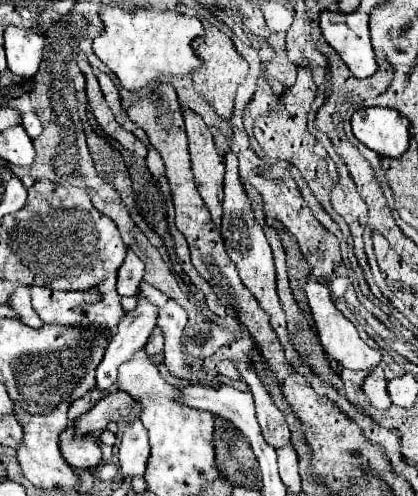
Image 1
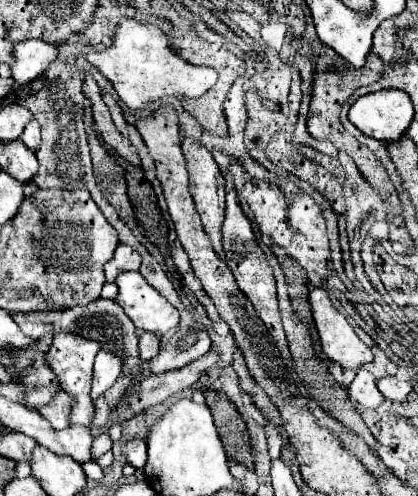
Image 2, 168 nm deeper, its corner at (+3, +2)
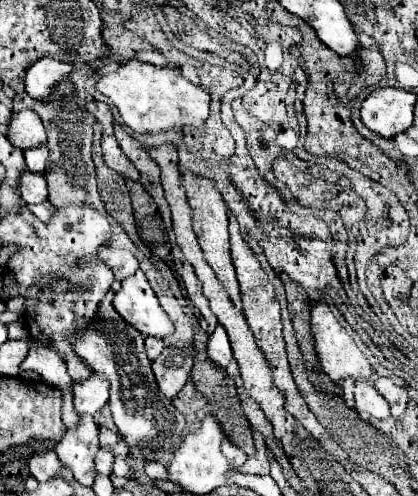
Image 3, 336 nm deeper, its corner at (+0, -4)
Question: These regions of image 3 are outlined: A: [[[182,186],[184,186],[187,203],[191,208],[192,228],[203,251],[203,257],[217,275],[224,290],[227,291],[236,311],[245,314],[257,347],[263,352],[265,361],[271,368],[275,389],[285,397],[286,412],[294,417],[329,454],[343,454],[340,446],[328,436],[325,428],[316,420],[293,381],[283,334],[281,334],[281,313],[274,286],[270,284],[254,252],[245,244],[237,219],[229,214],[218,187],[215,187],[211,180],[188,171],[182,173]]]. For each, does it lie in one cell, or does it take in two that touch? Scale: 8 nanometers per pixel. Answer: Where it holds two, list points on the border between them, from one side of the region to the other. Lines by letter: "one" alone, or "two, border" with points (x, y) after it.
A: two, border (229, 214), (227, 216), (229, 250), (239, 287), (242, 311)

